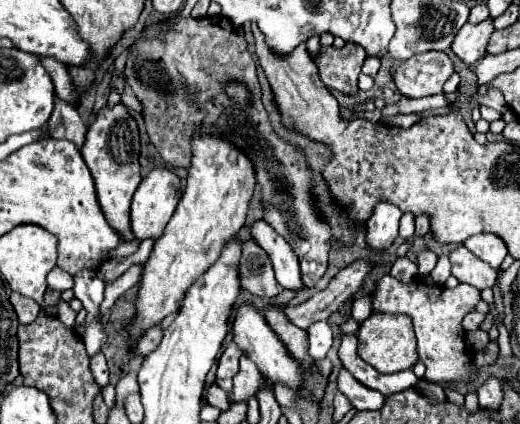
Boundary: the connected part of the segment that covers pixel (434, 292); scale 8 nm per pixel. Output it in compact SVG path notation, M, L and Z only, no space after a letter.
M385 275L375 291L373 291L373 311L385 313L403 313L411 317L417 339L419 360L426 366L423 380L428 383L473 383L479 375L479 369L473 362L473 355L467 349L463 335L463 317L475 309L481 293L475 287L457 285L455 289L447 289L437 285L429 291L421 281L413 281L409 285L399 283L397 279Z

